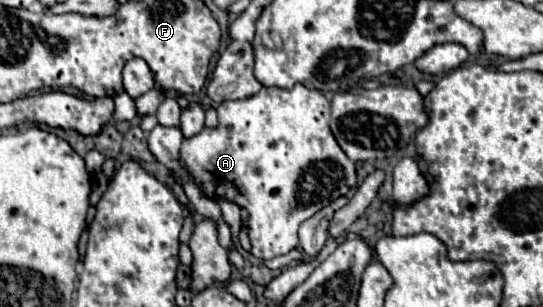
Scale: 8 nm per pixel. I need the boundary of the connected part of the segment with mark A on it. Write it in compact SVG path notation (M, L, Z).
M295 86L293 90L279 90L279 88L261 88L259 94L245 98L245 100L229 100L229 102L221 102L219 104L219 126L215 130L211 128L203 128L201 134L197 134L195 138L183 140L181 146L181 158L185 162L185 166L189 168L189 172L193 174L193 178L197 180L197 184L201 186L201 190L205 192L205 196L209 198L225 198L231 200L235 204L241 206L241 218L245 220L247 228L249 228L249 238L251 238L251 254L265 260L265 258L275 258L281 254L291 252L293 248L299 246L299 236L297 236L297 228L301 222L305 222L307 218L311 218L315 212L319 212L323 206L331 204L335 198L345 196L351 192L351 188L357 182L355 176L355 162L351 162L343 150L339 150L339 144L335 142L335 136L331 134L329 128L329 100L319 92L319 90L309 90L305 86Z

